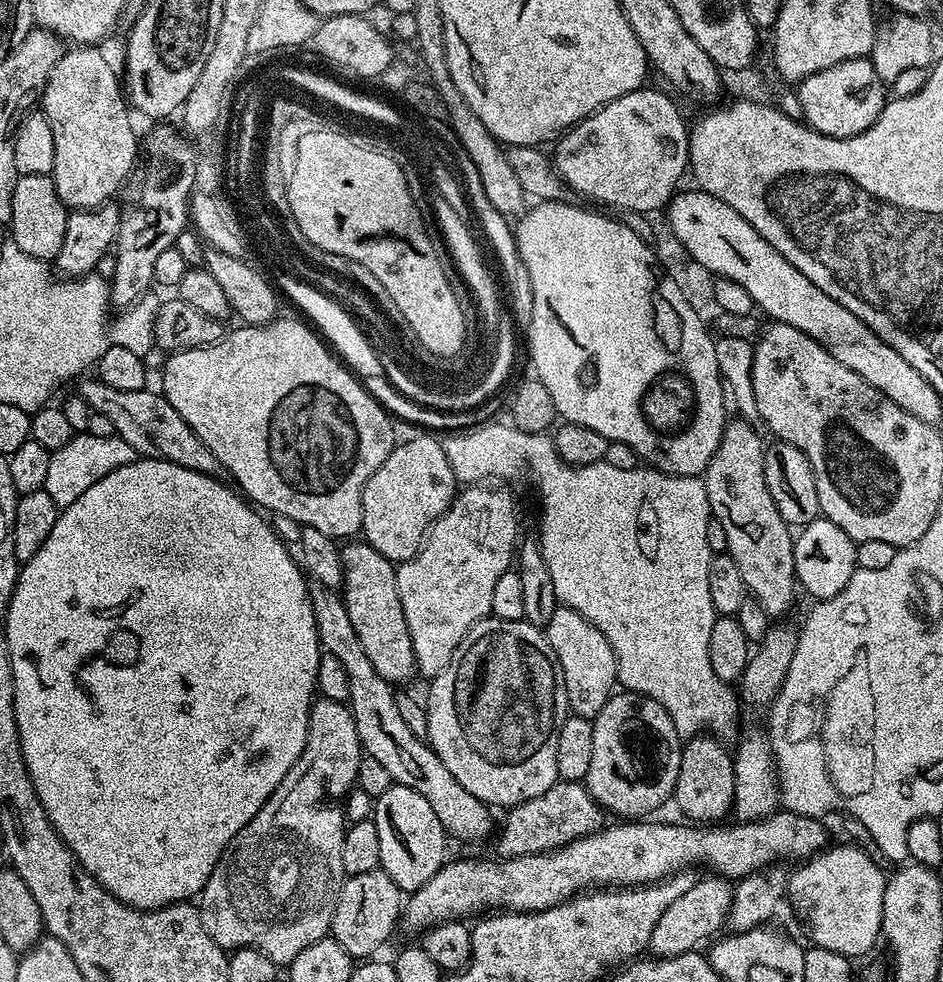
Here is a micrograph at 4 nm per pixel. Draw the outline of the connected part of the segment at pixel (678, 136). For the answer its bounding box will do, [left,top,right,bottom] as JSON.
[554,86,689,212]

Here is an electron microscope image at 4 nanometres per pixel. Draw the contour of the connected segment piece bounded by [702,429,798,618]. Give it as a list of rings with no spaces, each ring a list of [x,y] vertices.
[[[757,429],[752,433],[752,440],[748,440],[748,448],[744,448],[744,444],[740,444],[740,448],[736,448],[736,444],[728,444],[728,448],[720,445],[702,479],[711,515],[722,523],[726,533],[727,555],[737,563],[749,595],[759,602],[770,618],[780,618],[794,602],[798,581],[792,530],[767,488],[765,449],[766,444]]]

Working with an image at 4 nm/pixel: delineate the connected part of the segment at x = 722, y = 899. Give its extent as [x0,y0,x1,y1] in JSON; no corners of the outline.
[648,875,734,957]

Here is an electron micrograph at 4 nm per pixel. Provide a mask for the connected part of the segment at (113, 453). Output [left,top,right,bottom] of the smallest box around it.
[43,431,137,510]

